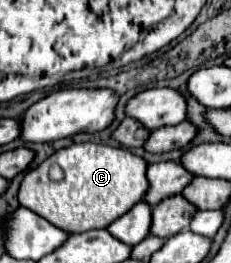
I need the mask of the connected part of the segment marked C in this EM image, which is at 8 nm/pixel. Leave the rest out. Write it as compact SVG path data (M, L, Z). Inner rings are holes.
M71 144L29 170L19 186L17 202L65 232L107 228L131 210L147 190L147 162L129 150L105 144ZM50 168L50 173L49 173ZM58 181L58 182L53 182Z

